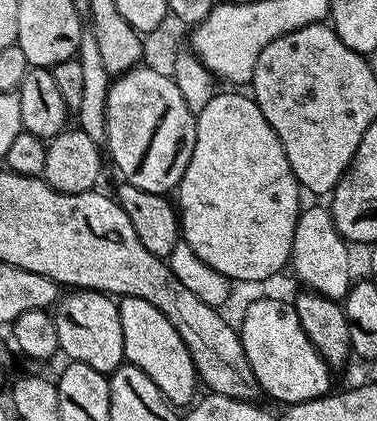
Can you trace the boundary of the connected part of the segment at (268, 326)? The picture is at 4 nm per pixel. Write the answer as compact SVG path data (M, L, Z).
M258 297L242 313L242 325L240 324L240 336L244 355L252 367L252 375L256 375L259 390L263 394L275 397L278 403L293 403L295 401L307 401L324 397L331 392L330 373L331 366L312 347L308 335L304 335L304 327L300 327L300 315L296 315L293 304L289 300L281 301L278 297Z

